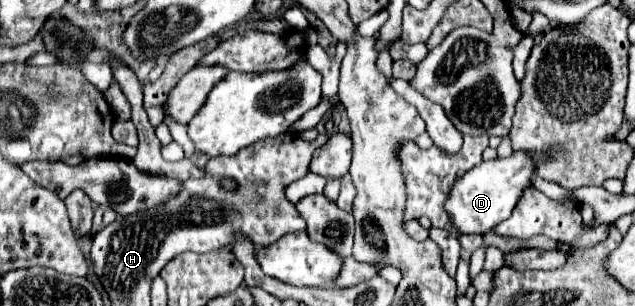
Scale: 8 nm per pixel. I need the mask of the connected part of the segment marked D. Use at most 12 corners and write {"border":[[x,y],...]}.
{"border":[[533,154],[471,168],[447,200],[463,234],[507,220],[531,188]]}

